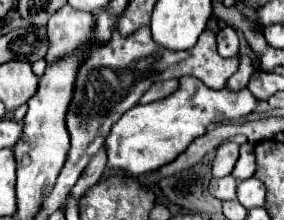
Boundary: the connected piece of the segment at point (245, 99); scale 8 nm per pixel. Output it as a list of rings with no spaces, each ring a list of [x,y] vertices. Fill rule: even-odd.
[[[185,75],[175,93],[149,105],[135,105],[127,113],[123,113],[123,117],[113,125],[109,137],[105,139],[105,149],[109,157],[109,167],[105,175],[113,169],[123,169],[133,177],[139,177],[161,169],[163,165],[175,161],[181,153],[185,153],[189,143],[201,137],[209,125],[217,125],[229,119],[241,119],[253,113],[255,107],[257,99],[247,87],[241,91],[213,91],[197,81],[197,77]]]

